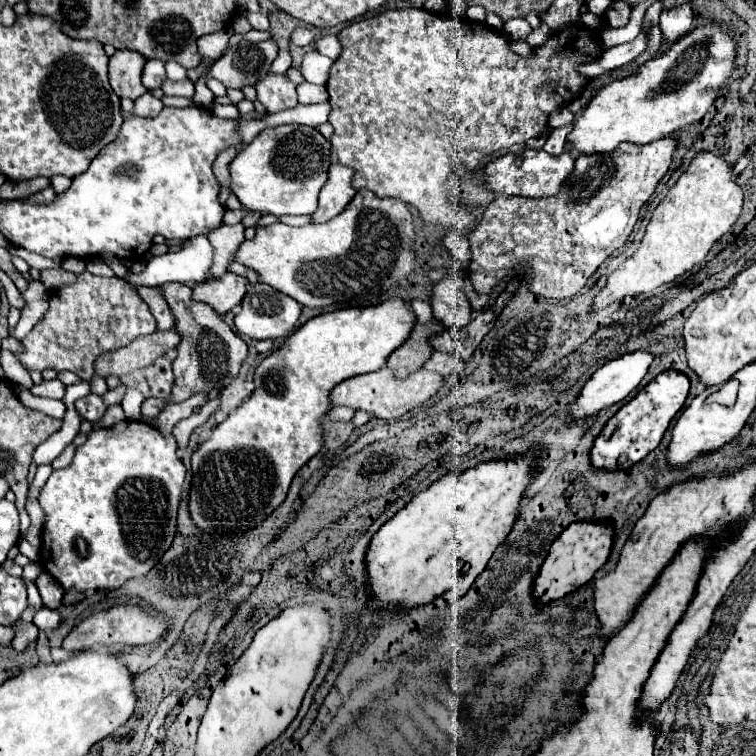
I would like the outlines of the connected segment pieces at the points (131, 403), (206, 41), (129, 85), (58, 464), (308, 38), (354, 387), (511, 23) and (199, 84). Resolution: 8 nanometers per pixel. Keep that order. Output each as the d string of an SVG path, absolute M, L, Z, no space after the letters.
M127 386L126 394L121 402L121 407L127 419L140 419L140 409L144 400L141 392Z
M223 29L223 31L217 31L213 35L205 35L205 37L197 39L197 47L199 47L197 51L199 51L201 63L205 67L211 65L213 61L217 61L225 53L231 35L233 35L233 29Z
M121 51L121 55L109 57L109 83L113 91L127 99L141 97L147 89L141 83L141 71L145 57L133 51Z
M71 443L71 445L67 445L67 447L63 449L63 453L51 463L51 467L53 467L53 469L63 469L63 467L67 467L67 465L73 461L73 455L75 455L75 445Z
M297 27L291 35L291 43L295 43L297 47L305 47L313 43L313 33L307 27Z
M383 367L383 369L367 373L367 375L357 375L357 377L345 379L331 391L329 399L333 405L345 405L345 407L351 407L353 411L367 411L373 419L389 421L389 419L397 419L403 413L411 411L413 407L419 407L421 403L425 403L429 397L433 397L441 389L443 383L445 383L445 377L441 377L433 371L427 371L427 369L419 369L409 379L397 381L393 377L393 371L389 367Z
M524 18L510 19L504 23L502 29L513 40L525 40L532 31L532 27Z
M197 79L195 81L195 95L193 95L193 101L195 105L201 105L201 107L211 107L211 101L213 101L213 93L207 89L205 85L205 79Z

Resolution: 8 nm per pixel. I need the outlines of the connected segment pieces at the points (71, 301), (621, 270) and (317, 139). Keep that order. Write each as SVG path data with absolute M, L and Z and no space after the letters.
M85 271L73 285L61 287L51 295L45 317L21 341L25 353L17 355L17 359L27 369L73 371L89 381L93 377L93 361L99 353L125 347L133 339L153 331L155 321L149 307L137 297L127 281L119 277L97 277Z
M697 153L689 169L657 205L639 249L625 259L607 279L605 289L595 297L593 311L601 311L625 297L639 297L675 281L697 267L715 241L731 231L743 207L743 191L731 177L731 165L713 153Z
M279 125L261 131L249 145L245 145L231 161L231 189L249 211L271 213L271 215L311 215L317 209L317 197L327 181L331 143L315 129L307 125Z

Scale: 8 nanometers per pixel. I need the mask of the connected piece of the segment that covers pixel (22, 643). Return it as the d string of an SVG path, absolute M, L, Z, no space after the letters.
M17 623L17 625L13 625L13 627L15 627L15 633L17 633L17 635L15 635L11 647L21 653L21 651L27 647L29 641L35 641L35 639L37 639L39 631L37 631L37 627L35 627L33 623Z

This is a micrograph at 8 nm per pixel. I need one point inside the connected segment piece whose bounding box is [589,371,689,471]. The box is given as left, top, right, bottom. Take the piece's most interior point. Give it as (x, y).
(635, 430)

